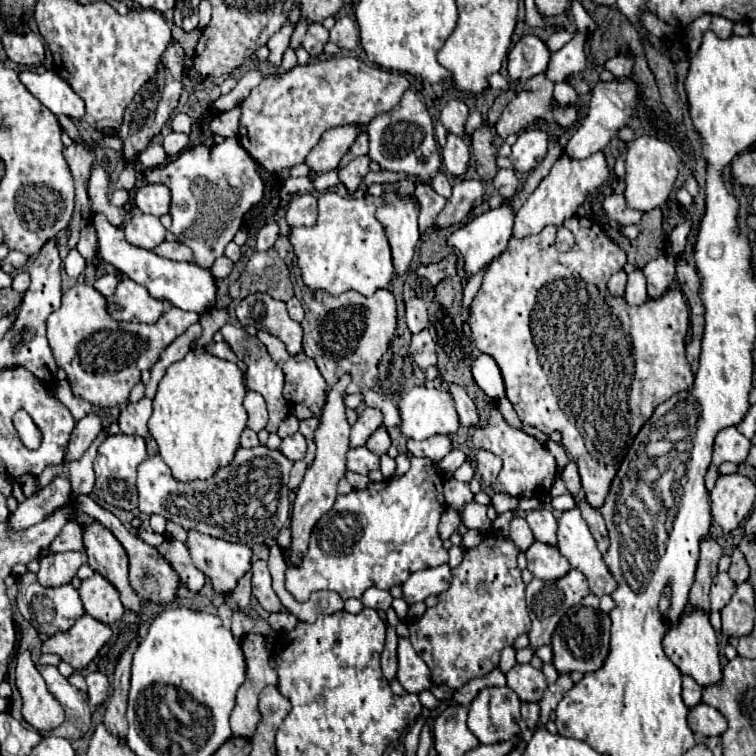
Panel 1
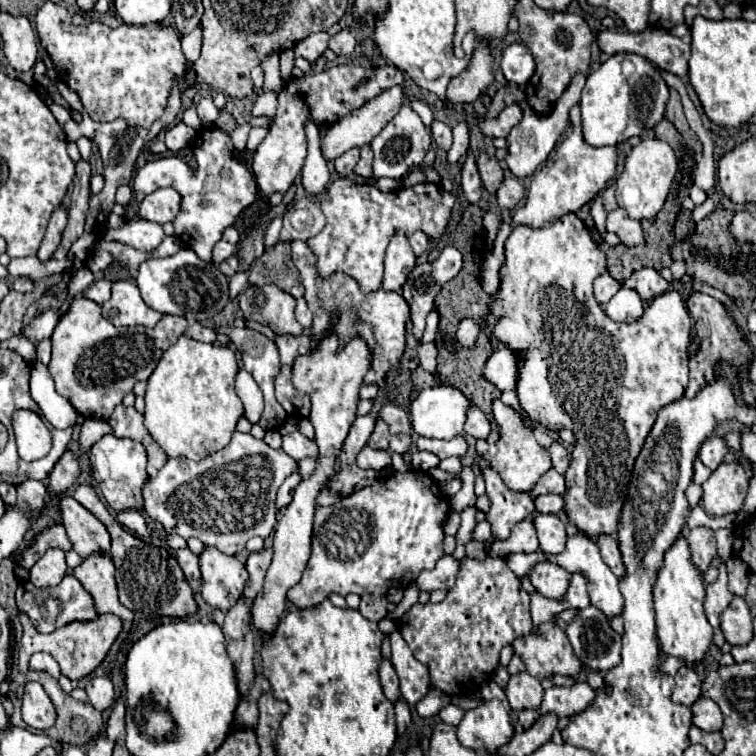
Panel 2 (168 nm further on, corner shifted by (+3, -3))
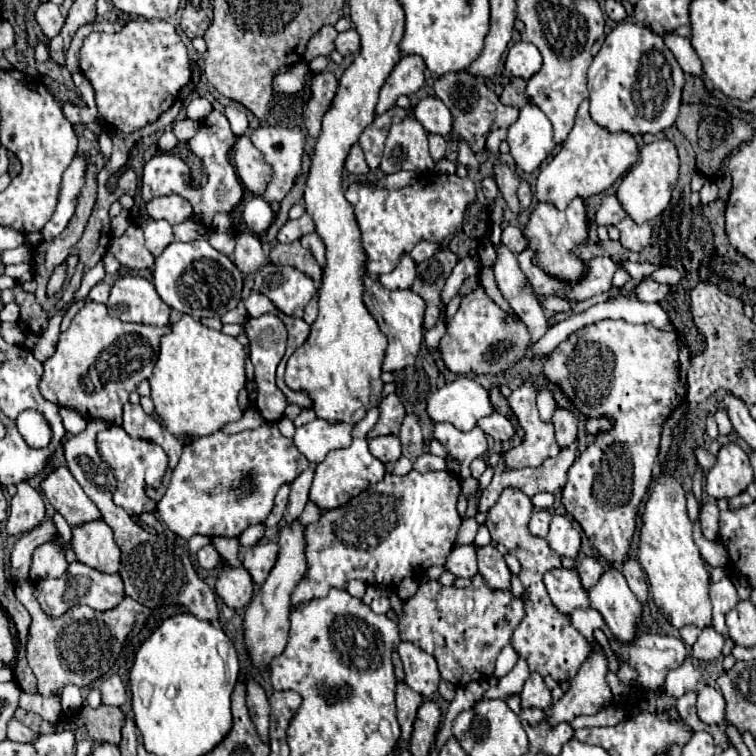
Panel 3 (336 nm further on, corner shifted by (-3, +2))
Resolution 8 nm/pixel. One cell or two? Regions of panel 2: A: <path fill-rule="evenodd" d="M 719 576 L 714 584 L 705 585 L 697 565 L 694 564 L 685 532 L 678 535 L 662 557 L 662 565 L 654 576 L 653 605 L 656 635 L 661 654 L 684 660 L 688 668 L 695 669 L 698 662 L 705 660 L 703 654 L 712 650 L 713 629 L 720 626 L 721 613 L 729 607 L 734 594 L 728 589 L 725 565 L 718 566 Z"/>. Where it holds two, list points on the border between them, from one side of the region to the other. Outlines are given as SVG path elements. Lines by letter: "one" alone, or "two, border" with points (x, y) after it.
A: two, border (706, 585), (703, 611), (706, 620), (713, 628)

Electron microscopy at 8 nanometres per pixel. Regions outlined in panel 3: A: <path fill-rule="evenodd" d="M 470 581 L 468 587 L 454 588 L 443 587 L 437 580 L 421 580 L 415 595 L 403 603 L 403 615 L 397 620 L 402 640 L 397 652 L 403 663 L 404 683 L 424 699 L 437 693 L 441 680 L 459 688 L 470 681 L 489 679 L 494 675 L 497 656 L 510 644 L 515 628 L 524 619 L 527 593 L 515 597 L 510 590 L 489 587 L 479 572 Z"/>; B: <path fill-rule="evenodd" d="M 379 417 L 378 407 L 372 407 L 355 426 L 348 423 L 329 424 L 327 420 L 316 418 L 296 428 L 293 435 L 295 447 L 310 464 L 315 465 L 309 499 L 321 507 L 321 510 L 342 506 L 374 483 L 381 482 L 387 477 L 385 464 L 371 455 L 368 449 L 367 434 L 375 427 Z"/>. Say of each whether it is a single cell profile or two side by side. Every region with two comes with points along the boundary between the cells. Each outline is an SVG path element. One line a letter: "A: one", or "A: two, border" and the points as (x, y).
A: two, border (402, 640), (410, 641), (426, 651), (435, 660), (441, 679)
B: two, border (354, 426), (350, 430), (350, 443), (346, 447), (331, 450), (315, 465)

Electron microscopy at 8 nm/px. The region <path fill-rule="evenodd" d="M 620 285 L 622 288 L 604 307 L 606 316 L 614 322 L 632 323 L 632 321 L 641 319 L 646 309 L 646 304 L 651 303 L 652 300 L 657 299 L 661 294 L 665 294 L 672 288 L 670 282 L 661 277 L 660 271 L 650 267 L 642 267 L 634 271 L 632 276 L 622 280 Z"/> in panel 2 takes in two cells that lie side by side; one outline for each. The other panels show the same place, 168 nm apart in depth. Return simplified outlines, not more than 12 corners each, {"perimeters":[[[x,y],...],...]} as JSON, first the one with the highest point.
{"perimeters":[[[650,267],[622,280],[622,288],[637,292],[644,304],[672,288],[660,271]],[[620,288],[604,307],[614,322],[641,319],[641,297]]]}

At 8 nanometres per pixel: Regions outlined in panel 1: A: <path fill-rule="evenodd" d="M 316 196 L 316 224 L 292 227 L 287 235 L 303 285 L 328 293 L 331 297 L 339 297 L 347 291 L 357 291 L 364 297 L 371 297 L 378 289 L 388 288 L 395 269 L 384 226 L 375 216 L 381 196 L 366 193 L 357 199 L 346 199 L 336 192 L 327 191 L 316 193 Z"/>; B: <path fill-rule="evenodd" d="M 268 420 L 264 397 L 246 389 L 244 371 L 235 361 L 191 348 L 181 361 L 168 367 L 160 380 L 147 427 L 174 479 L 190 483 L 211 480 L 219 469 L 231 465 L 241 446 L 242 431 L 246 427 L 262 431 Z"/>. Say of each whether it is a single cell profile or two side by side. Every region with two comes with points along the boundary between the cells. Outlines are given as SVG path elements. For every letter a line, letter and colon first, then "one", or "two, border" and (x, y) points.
A: one
B: two, border (247, 390), (243, 399), (243, 407), (247, 413), (247, 426)

